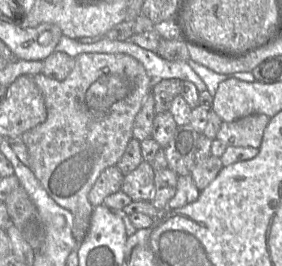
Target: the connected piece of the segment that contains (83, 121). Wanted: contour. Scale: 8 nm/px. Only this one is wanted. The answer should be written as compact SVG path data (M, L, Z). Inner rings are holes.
M83 53L76 56L72 71L62 81L43 73L36 74L34 81L44 97L47 118L21 136L28 149L30 169L49 196L72 213L72 235L78 245L81 245L89 231L94 209L88 194L100 173L110 166L116 166L125 152L133 138L135 118L151 92L154 81L135 58L127 54L107 53Z

